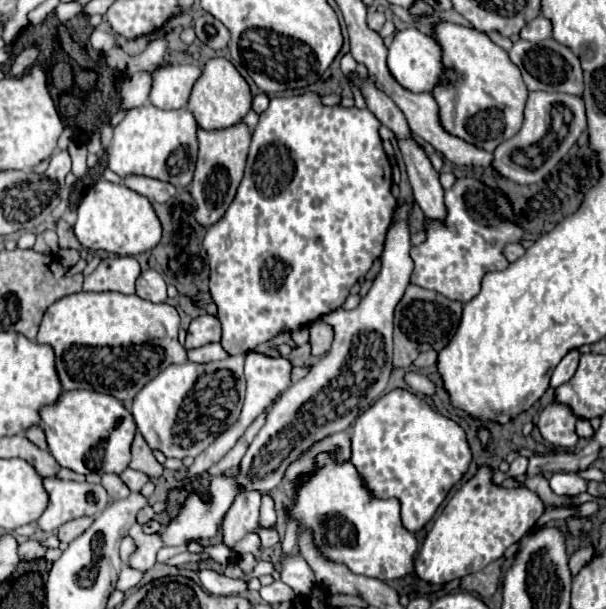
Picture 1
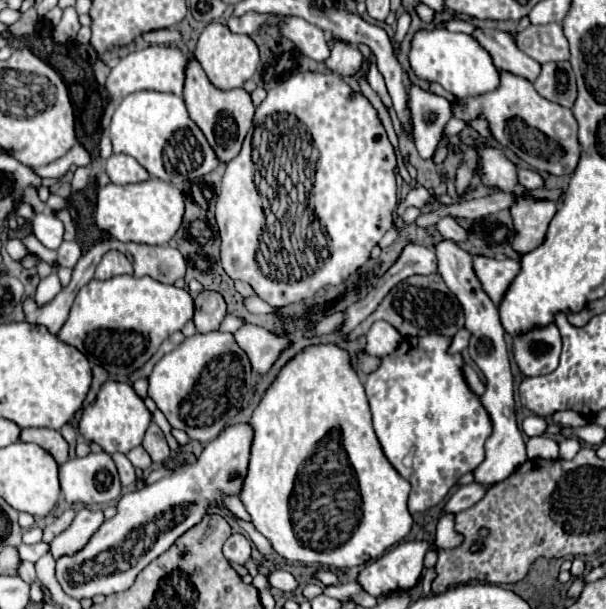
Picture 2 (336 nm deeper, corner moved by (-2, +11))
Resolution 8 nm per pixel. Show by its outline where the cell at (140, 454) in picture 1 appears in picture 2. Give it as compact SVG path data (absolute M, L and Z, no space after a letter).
M155 423L149 425L149 429L143 437L143 449L151 455L151 459L155 463L163 463L169 457L169 445L165 441L165 435Z

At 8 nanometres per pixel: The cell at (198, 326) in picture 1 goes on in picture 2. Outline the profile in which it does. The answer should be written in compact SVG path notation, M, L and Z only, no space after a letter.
M201 291L195 297L195 327L199 333L219 329L219 323L227 315L227 305L217 291Z

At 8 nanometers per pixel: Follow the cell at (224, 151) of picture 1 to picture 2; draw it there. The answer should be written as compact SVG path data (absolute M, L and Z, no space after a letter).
M189 57L189 65L185 67L185 87L183 87L183 99L189 111L189 117L199 125L199 129L205 133L207 141L211 143L211 147L215 149L217 157L227 163L231 161L239 151L241 151L241 143L247 135L247 131L251 129L251 121L253 121L253 113L255 107L251 103L251 97L245 89L229 89L229 91L221 91L217 89L207 77L205 71L201 69L199 61L195 57Z

